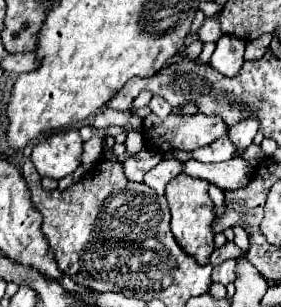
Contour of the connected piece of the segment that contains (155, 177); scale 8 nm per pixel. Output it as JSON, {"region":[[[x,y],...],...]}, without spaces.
{"region":[[[166,158],[166,160],[162,160],[158,166],[154,166],[154,168],[144,176],[144,182],[146,182],[150,188],[154,188],[158,194],[164,194],[166,184],[182,172],[182,166],[184,166],[184,162],[180,162],[180,160],[176,160],[176,158]]]}

